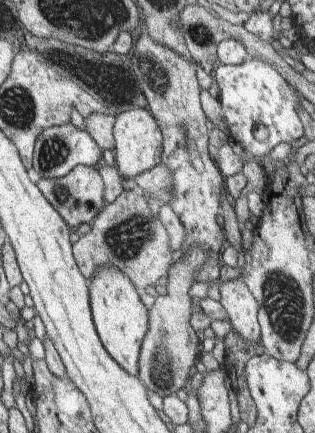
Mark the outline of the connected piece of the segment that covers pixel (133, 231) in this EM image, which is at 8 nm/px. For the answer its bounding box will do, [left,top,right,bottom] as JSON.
[73,190,174,293]

